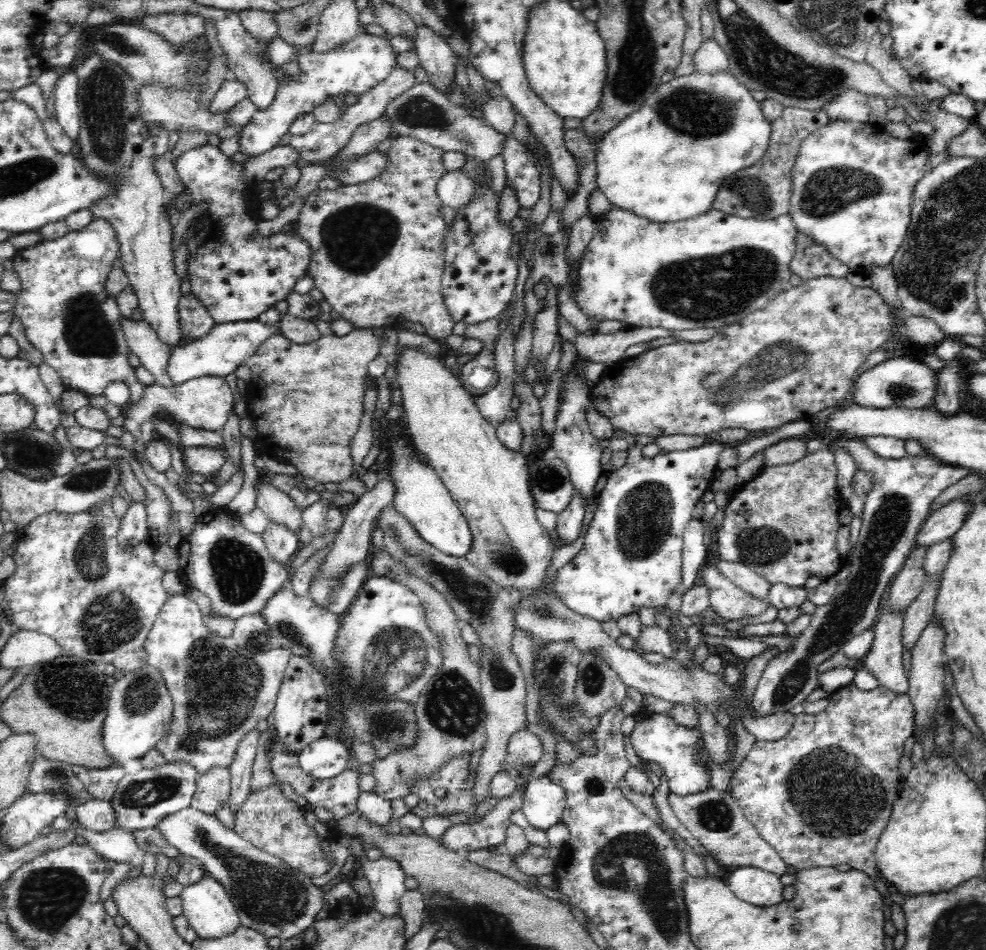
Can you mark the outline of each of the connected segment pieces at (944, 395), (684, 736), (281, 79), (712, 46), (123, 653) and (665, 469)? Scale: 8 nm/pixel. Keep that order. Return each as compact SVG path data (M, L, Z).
M952 360L946 361L940 370L936 370L938 386L932 406L944 416L957 414L959 411L961 372L962 367Z
M639 710L634 715L634 726L629 734L636 756L645 766L657 764L669 783L669 790L678 796L696 794L712 789L709 765L699 757L704 751L703 734L699 724L688 728L678 724L669 714Z
M274 36L268 43L263 43L263 56L272 65L272 71L274 71L278 86L292 80L292 76L281 72L282 66L298 60L303 55L300 49L288 44L283 38L278 36Z
M713 36L703 38L702 44L693 55L693 65L692 73L730 73L728 55Z
M98 500L98 502L90 506L88 510L76 512L75 514L68 512L44 512L44 514L36 516L32 522L28 523L28 526L18 533L18 546L16 546L12 555L15 562L15 570L13 574L5 578L3 583L6 602L8 602L8 606L13 612L12 618L16 628L20 630L32 630L43 635L51 636L56 641L56 644L60 646L62 655L76 655L84 660L94 662L99 666L111 662L116 669L130 673L144 666L144 649L142 649L144 640L146 640L146 636L150 628L152 628L158 612L160 612L160 607L168 600L169 594L163 587L165 572L158 566L156 560L154 560L154 553L157 548L155 548L153 544L148 544L150 541L148 541L148 538L145 538L141 545L134 546L134 548L130 548L130 550L124 550L120 547L120 542L118 541L120 523L121 519L114 514L110 500Z
M707 442L696 448L684 449L681 451L670 451L666 454L659 453L654 458L647 458L643 455L640 444L628 445L627 460L621 468L611 471L608 474L608 482L604 489L597 496L599 497L598 508L593 516L593 519L586 530L586 538L584 538L584 545L582 549L560 570L558 571L555 579L554 591L562 599L562 602L571 608L574 612L579 612L582 616L587 616L601 623L608 620L617 620L621 616L638 612L642 607L650 609L664 607L669 599L669 596L675 591L675 588L683 581L683 540L684 530L686 529L687 522L692 520L692 512L698 504L698 499L709 490L709 486L713 482L715 471L717 470L717 459L720 452L723 452L725 444L719 442Z

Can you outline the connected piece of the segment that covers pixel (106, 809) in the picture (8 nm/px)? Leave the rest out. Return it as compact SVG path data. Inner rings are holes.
M92 798L75 807L73 816L84 828L97 833L120 828L111 801Z

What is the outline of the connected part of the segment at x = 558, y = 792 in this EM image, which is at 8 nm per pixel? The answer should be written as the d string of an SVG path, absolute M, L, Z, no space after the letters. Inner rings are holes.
M543 776L528 781L524 791L521 811L530 827L547 831L561 822L566 800L562 787Z

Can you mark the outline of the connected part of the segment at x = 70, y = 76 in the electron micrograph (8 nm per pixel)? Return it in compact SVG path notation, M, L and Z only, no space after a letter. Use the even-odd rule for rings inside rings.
M68 68L60 71L55 84L56 119L72 144L78 142L80 119L78 101L76 101L76 75Z

